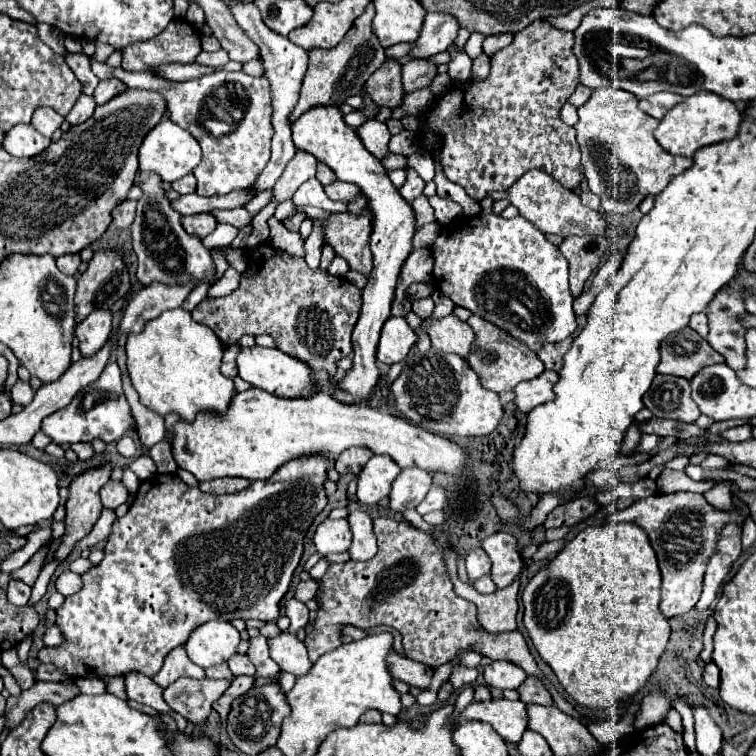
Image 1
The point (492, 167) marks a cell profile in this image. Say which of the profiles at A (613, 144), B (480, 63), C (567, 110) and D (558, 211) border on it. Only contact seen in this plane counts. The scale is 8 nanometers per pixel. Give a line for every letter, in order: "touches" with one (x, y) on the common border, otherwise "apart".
A: touches (578, 145)
B: touches (487, 76)
C: touches (561, 119)
D: touches (527, 171)

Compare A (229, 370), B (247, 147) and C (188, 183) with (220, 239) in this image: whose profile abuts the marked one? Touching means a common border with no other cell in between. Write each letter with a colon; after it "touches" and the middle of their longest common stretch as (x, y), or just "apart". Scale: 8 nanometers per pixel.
A: apart
B: apart
C: apart

